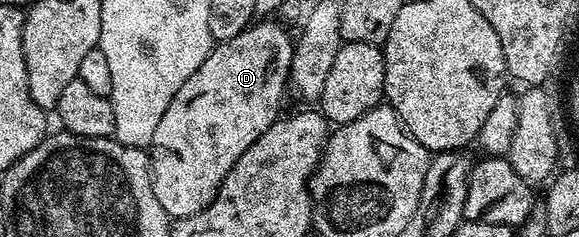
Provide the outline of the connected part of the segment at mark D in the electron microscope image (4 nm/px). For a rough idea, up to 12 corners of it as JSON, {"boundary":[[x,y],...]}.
{"boundary":[[295,44],[219,46],[148,148],[156,201],[200,214],[279,118]]}

